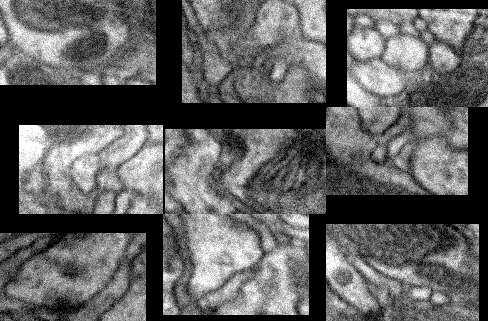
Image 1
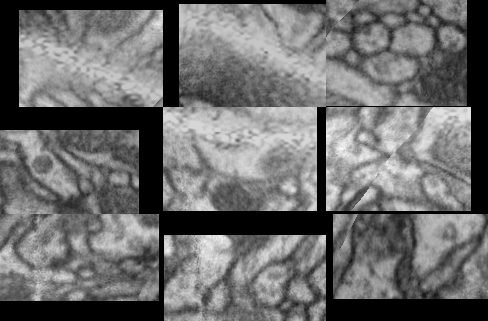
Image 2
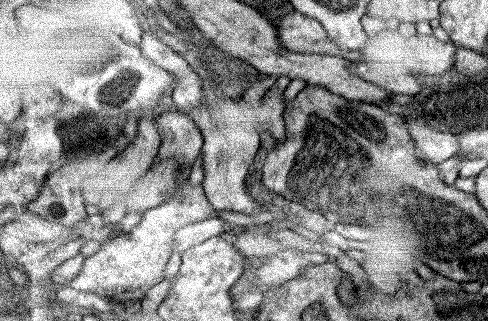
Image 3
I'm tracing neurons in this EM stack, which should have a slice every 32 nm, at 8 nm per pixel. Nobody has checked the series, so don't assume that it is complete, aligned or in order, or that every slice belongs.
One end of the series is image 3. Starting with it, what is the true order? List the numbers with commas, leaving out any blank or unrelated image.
3, 1, 2

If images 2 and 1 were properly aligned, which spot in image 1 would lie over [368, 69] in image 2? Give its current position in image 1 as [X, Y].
[361, 76]

